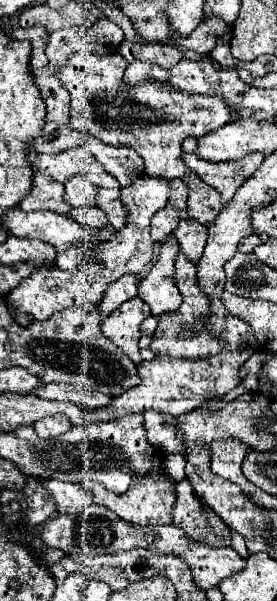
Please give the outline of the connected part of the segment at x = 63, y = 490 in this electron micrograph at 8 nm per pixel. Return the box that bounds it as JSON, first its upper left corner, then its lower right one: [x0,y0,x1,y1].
[43,480,93,514]

